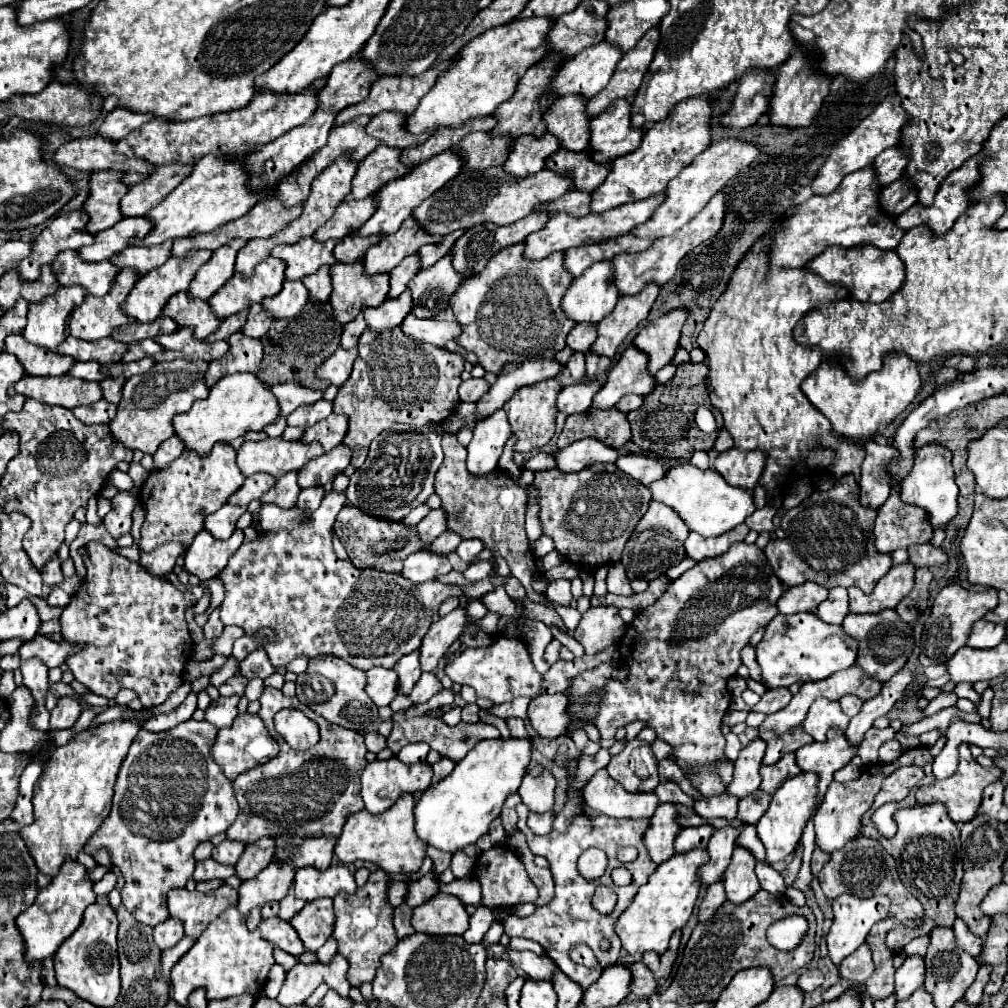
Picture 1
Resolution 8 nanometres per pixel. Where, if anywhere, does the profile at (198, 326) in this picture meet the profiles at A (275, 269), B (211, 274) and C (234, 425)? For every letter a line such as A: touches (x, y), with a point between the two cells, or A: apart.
A: touches (212, 312)
B: touches (194, 299)
C: apart

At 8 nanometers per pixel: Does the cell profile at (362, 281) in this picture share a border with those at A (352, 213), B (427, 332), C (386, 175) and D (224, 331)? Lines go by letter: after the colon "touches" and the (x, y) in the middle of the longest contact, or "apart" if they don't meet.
A: apart
B: apart
C: apart
D: apart

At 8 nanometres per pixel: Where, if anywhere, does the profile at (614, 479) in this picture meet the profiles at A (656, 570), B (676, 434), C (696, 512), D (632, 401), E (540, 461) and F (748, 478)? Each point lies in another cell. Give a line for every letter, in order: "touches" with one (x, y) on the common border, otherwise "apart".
A: touches (634, 530)
B: apart
C: touches (650, 493)
D: apart
E: touches (545, 469)
F: apart

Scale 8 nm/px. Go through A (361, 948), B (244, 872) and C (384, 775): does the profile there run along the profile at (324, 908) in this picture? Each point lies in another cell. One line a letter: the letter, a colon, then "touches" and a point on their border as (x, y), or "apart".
A: touches (334, 917)
B: apart
C: apart

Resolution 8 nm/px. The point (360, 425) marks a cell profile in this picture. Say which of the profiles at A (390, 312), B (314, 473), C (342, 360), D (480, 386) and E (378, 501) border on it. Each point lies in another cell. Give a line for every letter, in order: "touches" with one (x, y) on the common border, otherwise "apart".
A: touches (382, 331)
B: touches (350, 450)
C: touches (352, 367)
D: touches (457, 391)
E: touches (388, 428)

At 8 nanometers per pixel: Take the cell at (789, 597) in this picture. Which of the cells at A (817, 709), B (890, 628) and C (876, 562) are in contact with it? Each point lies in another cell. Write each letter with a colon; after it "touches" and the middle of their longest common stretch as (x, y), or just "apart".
A: apart
B: apart
C: touches (806, 582)

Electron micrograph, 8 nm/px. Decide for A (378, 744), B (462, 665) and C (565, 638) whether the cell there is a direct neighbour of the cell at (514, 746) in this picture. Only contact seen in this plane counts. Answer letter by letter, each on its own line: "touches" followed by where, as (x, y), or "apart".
A: apart
B: apart
C: apart

